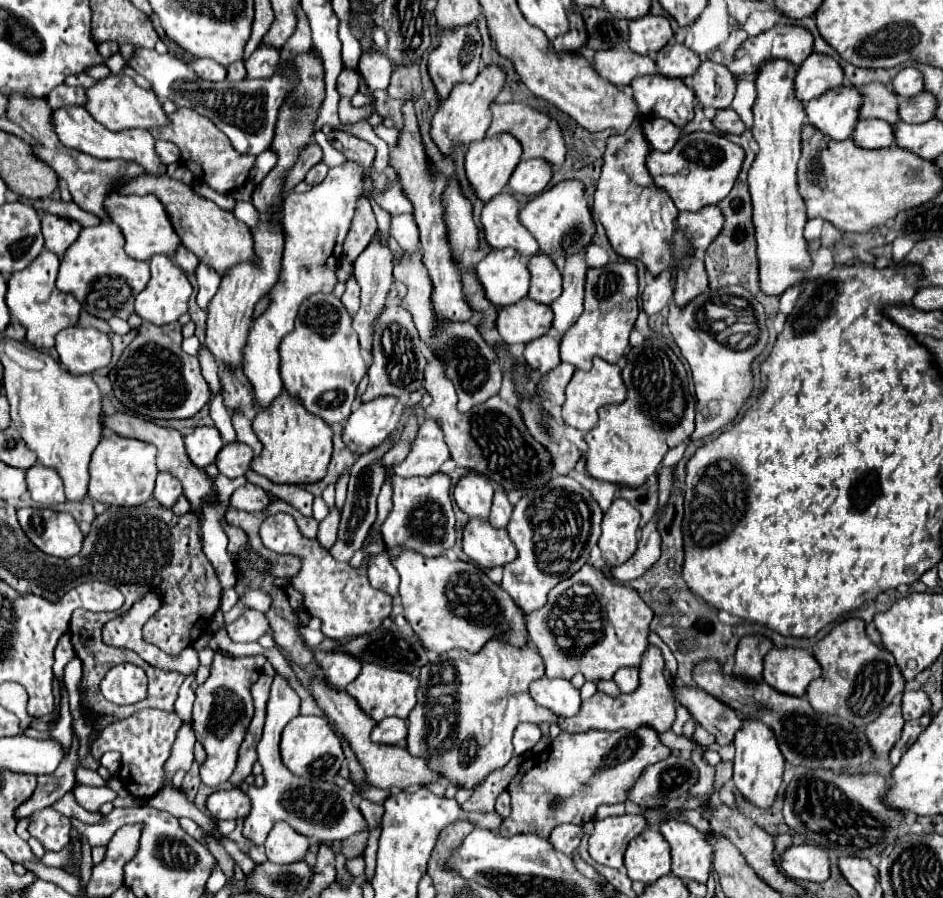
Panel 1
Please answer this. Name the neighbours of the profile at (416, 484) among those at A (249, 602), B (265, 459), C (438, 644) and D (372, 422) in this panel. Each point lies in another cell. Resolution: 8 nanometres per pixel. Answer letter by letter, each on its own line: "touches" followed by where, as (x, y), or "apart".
A: apart
B: apart
C: touches (417, 552)
D: apart

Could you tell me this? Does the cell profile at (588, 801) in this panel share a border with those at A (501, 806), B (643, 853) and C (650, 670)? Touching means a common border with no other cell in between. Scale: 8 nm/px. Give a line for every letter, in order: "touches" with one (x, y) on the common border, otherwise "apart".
A: touches (510, 804)
B: apart
C: touches (610, 730)

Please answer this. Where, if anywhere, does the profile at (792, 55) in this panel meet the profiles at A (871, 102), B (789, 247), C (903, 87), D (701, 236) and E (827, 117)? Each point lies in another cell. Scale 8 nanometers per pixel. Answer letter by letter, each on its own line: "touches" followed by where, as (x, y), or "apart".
A: apart
B: touches (774, 59)
C: apart
D: apart
E: apart

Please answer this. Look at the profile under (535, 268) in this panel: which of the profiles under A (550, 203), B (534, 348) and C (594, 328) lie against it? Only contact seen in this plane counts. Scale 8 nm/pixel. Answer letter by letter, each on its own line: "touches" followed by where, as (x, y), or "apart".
A: touches (547, 254)
B: apart
C: apart

